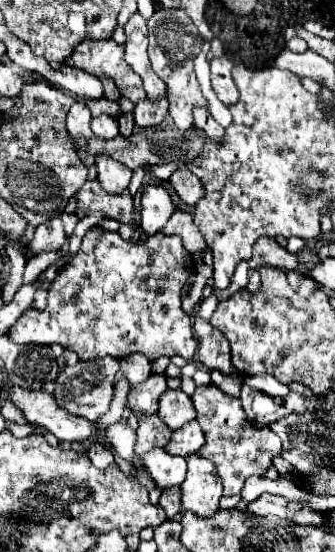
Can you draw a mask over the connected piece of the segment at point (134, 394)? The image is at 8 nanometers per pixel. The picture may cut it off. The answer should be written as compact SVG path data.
M150 375L144 383L136 385L128 393L128 405L134 413L152 415L158 409L158 397L166 391L166 375Z

